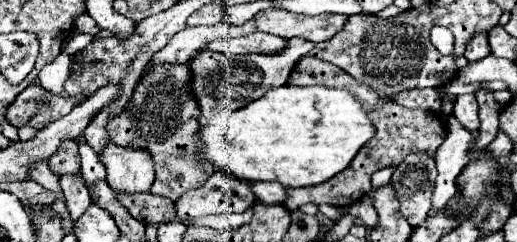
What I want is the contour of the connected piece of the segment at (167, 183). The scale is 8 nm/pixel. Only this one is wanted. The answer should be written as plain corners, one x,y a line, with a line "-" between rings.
157,64
137,82
129,104
107,122
109,140
113,144
147,150
151,154
157,172
151,194
165,196
173,202
187,190
203,186
215,172
213,164
201,160
201,142
197,140
201,110
193,96
191,80
193,72
189,64

